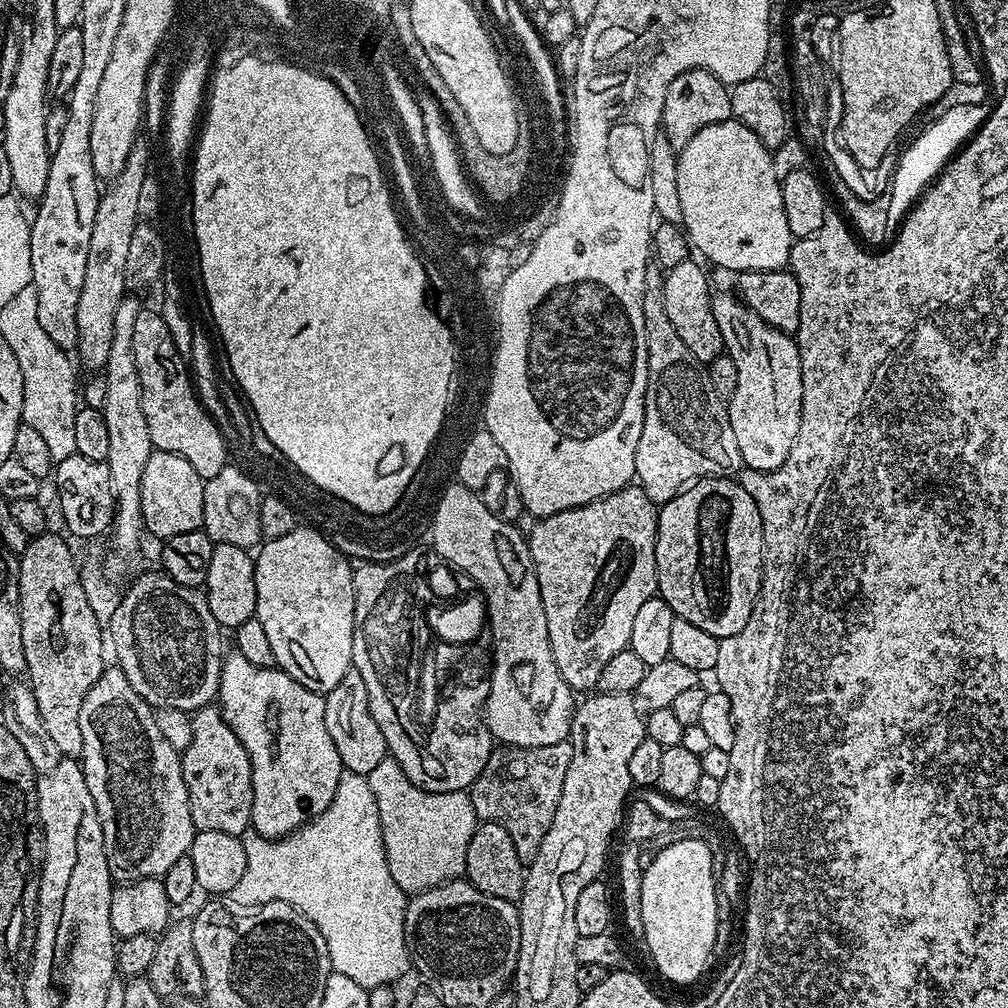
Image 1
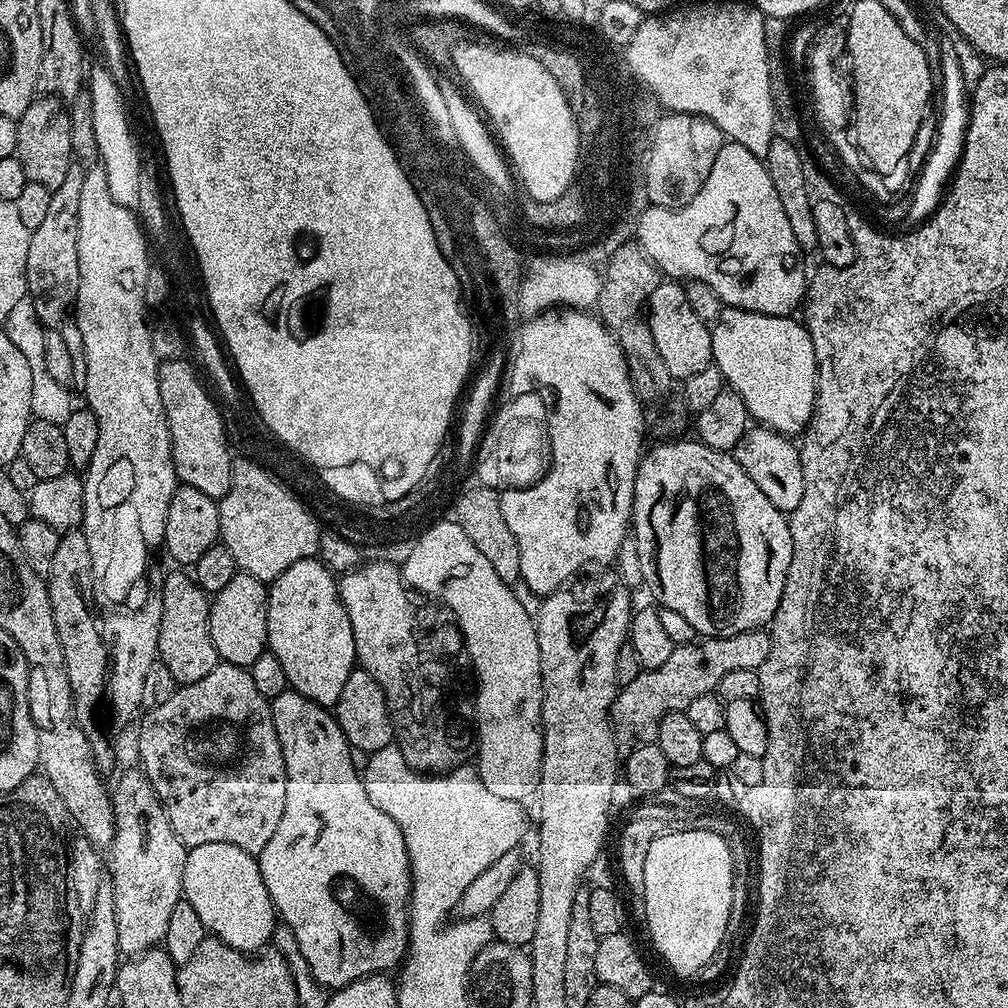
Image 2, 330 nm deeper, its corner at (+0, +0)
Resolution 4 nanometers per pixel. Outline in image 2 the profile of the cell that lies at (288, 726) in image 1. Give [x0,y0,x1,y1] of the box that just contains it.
[259,691,412,989]

